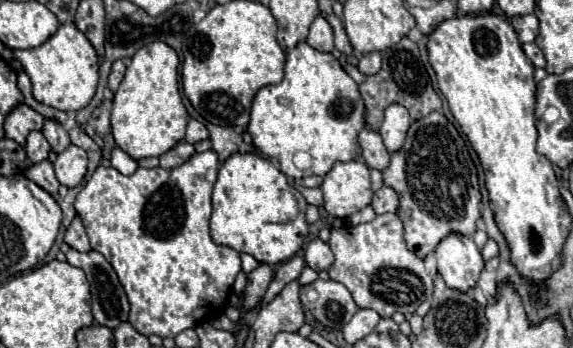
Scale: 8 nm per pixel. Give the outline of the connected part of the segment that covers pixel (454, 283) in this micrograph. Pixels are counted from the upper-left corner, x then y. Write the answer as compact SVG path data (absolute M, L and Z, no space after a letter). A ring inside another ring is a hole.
M449 233L435 249L437 271L453 289L469 291L483 271L483 259L471 237Z

